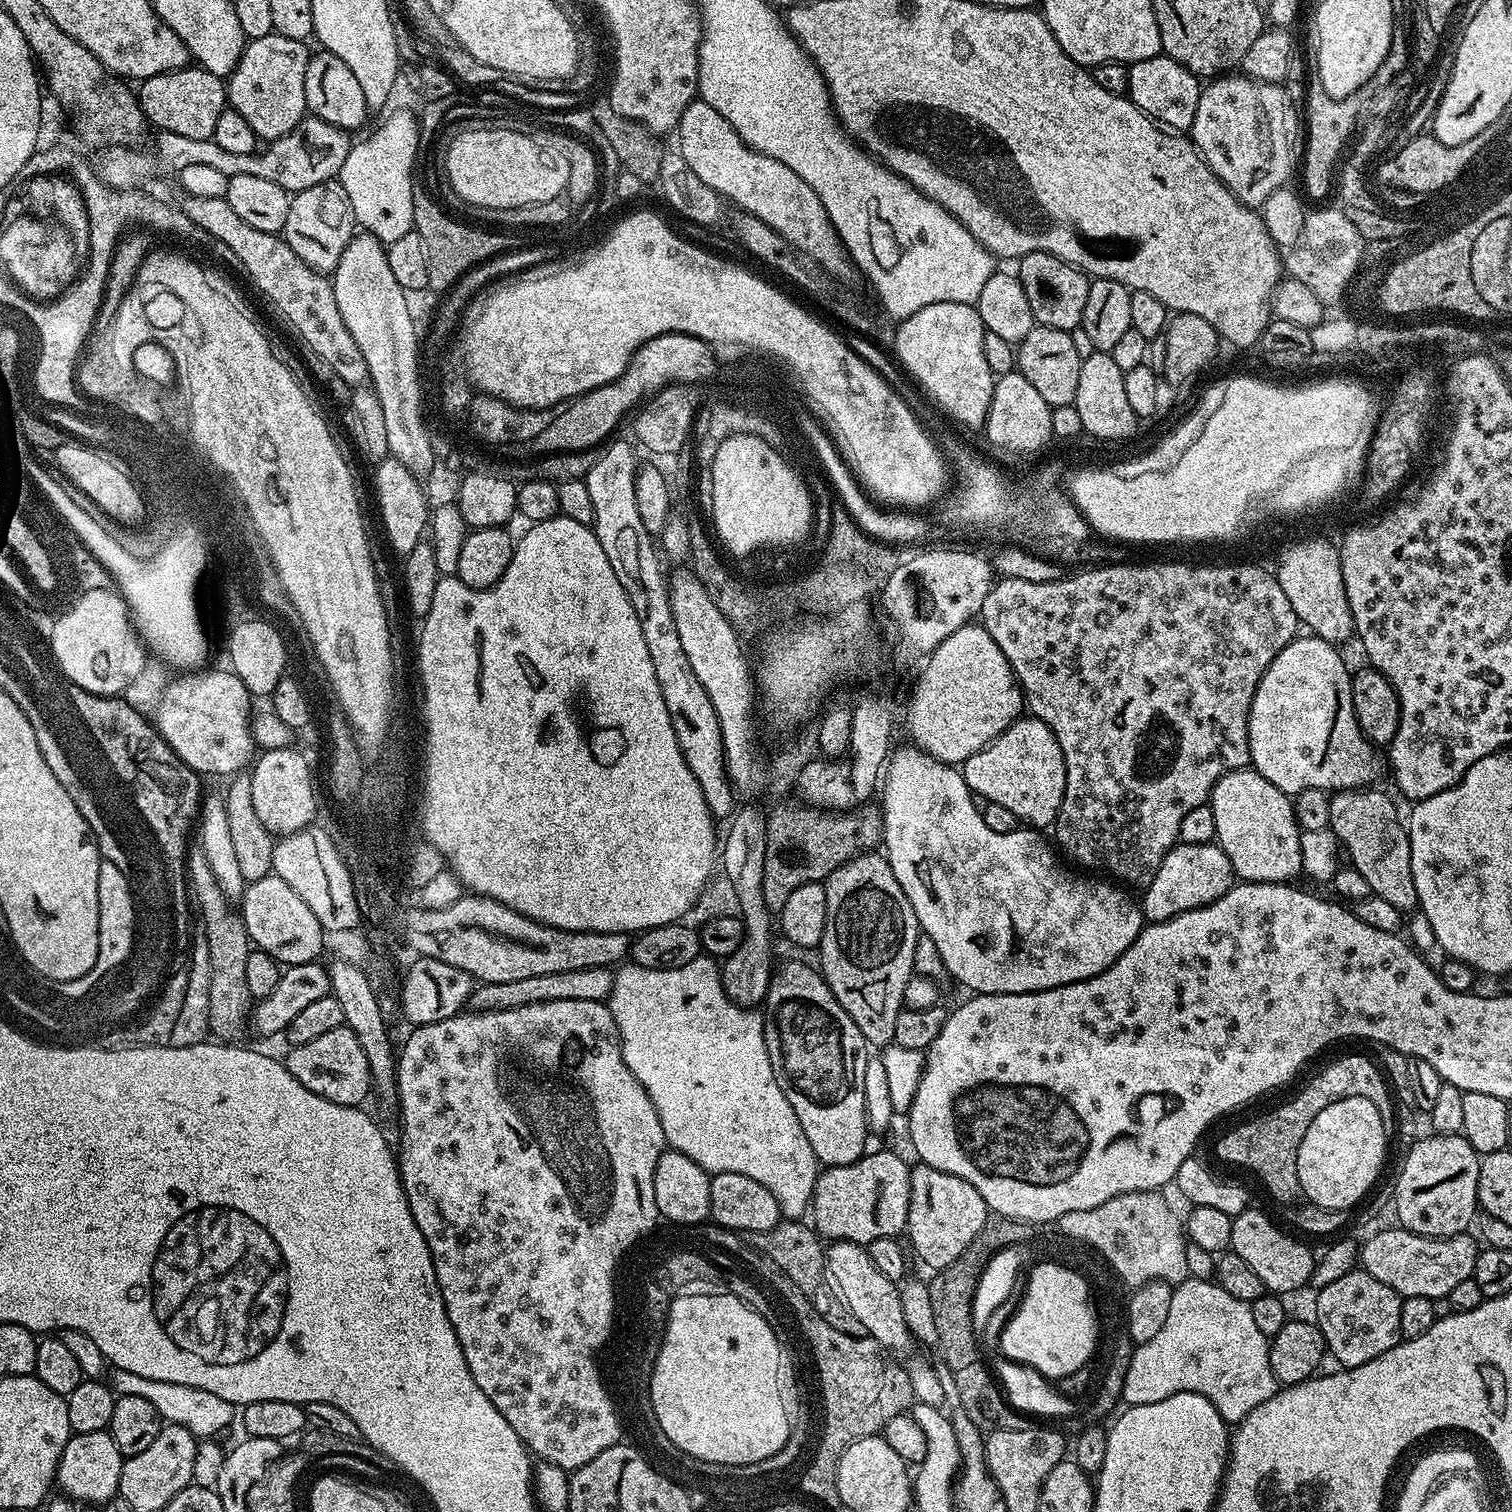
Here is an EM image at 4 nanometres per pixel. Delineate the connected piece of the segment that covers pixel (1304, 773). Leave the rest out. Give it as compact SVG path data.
M1311 634L1297 635L1278 655L1274 658L1274 662L1270 662L1270 666L1266 670L1266 674L1258 682L1256 693L1252 699L1250 706L1250 714L1248 715L1248 759L1251 767L1256 769L1258 774L1262 774L1262 778L1266 778L1266 782L1274 782L1274 786L1278 786L1278 790L1289 794L1295 794L1302 790L1310 790L1311 788L1322 788L1325 790L1347 790L1350 788L1362 788L1373 783L1372 779L1376 776L1376 752L1372 741L1367 740L1363 730L1358 726L1356 715L1354 714L1354 706L1352 705L1352 678L1353 673L1348 672L1348 668L1344 665L1344 660L1339 656L1337 649L1331 644L1327 644L1321 640L1319 636Z

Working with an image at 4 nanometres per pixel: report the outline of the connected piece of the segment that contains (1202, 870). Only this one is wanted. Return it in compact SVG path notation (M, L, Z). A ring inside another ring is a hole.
M1182 844L1170 849L1166 858L1162 858L1162 866L1158 866L1158 874L1148 887L1143 889L1142 911L1145 921L1169 920L1186 910L1194 910L1222 898L1234 883L1234 873L1230 866L1230 858L1221 850L1220 845Z

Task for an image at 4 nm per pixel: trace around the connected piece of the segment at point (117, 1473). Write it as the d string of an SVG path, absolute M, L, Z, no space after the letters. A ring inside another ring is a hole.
M105 1430L94 1434L73 1434L62 1450L60 1465L56 1468L55 1483L59 1491L81 1505L103 1506L117 1499L126 1457L114 1446L112 1433Z

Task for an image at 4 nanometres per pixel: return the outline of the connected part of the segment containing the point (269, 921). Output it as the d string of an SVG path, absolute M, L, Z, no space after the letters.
M269 874L266 878L251 881L245 887L238 911L244 917L244 929L248 931L249 941L259 951L274 957L277 964L281 966L310 964L321 959L320 951L324 952L326 948L326 930L320 925L318 918L314 918L310 906L306 906L306 902L302 902L302 898L298 898L298 894L294 894L294 890L290 890L290 886L286 886L286 882L282 878L278 878L275 874Z

